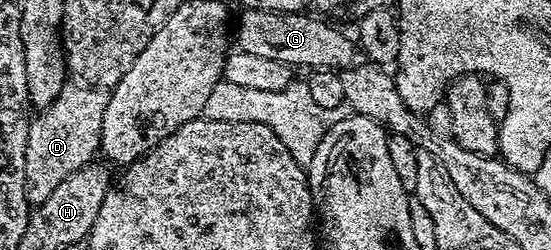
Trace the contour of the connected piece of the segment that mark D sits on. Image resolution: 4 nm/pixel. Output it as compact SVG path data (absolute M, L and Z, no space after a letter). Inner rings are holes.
M79 80L69 81L54 100L31 119L26 140L26 168L24 191L29 207L42 204L74 172L88 165L97 157L102 132L102 116L106 116L108 94Z

